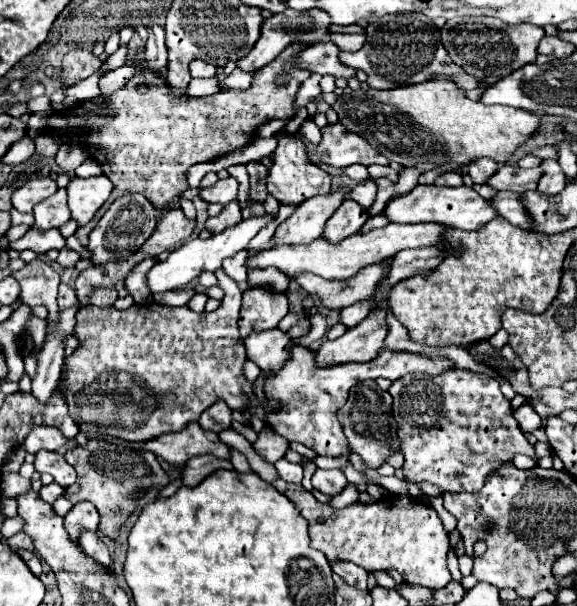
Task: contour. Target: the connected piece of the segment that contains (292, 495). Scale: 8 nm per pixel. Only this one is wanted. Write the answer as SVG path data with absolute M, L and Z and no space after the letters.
M233 428L223 430L221 440L241 454L245 454L251 470L273 484L281 494L285 494L295 508L309 522L309 538L311 548L321 550L329 562L347 560L353 562L367 572L373 570L397 570L407 584L425 586L431 590L439 590L451 582L451 574L447 570L447 552L449 552L449 534L443 528L437 512L421 500L409 496L387 496L373 504L355 502L343 510L333 510L331 506L319 502L311 492L307 492L299 484L289 484L275 474L275 466L265 462L253 446L237 434Z

